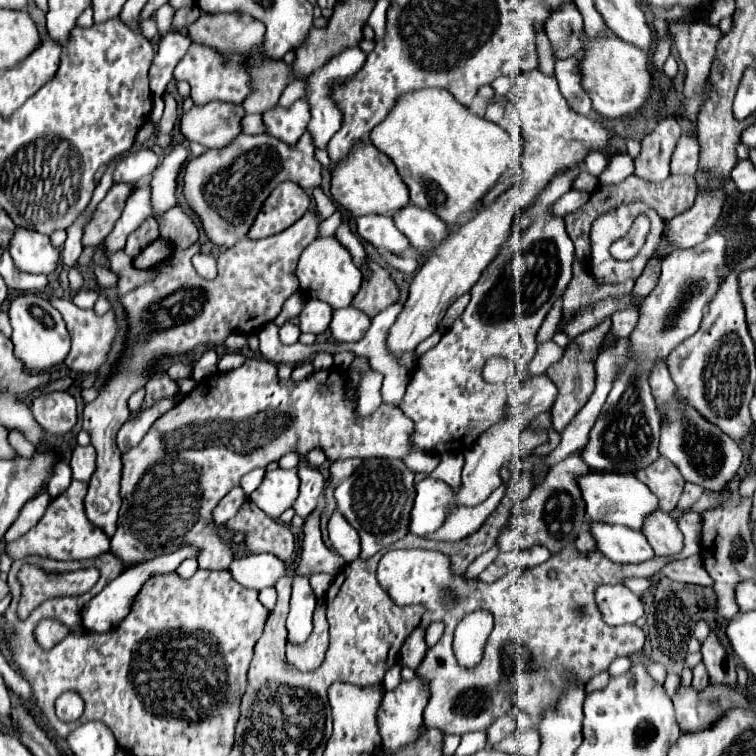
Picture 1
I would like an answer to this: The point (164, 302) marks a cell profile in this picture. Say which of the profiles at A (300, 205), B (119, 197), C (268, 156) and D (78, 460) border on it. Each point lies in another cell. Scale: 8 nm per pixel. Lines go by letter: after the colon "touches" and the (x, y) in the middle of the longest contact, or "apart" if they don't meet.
A: touches (279, 231)
B: apart
C: touches (234, 244)
D: touches (95, 461)

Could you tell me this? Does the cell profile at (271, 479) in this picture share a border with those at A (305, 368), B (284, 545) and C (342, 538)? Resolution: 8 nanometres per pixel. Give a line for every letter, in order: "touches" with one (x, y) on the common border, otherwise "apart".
A: apart
B: touches (261, 509)
C: apart

